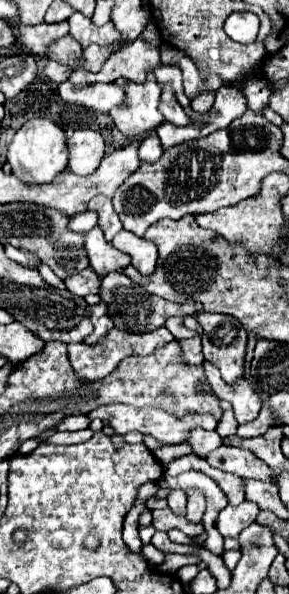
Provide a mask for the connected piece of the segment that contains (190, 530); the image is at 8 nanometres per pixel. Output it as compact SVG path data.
M169 507L153 510L153 527L157 531L168 532L169 529L179 529L189 537L199 536L204 532L203 523L191 523L185 517L177 517Z

